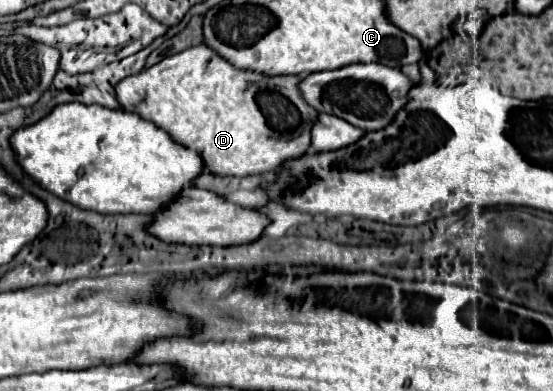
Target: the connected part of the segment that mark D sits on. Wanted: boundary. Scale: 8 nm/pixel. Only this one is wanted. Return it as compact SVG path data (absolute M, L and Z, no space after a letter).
M198 45L182 53L164 57L160 63L122 79L116 85L116 101L122 111L132 111L140 115L144 121L150 121L156 127L164 129L178 145L196 151L202 157L204 169L208 169L212 175L220 177L258 175L276 171L278 165L284 161L284 157L298 157L298 153L306 153L310 147L310 125L316 121L314 109L310 109L298 95L298 105L290 103L290 109L284 109L280 117L282 127L272 129L266 123L266 117L262 115L254 99L256 93L264 89L258 87L258 83L266 79L268 79L266 75L236 69L214 51L210 59L210 49L206 49L206 45Z

